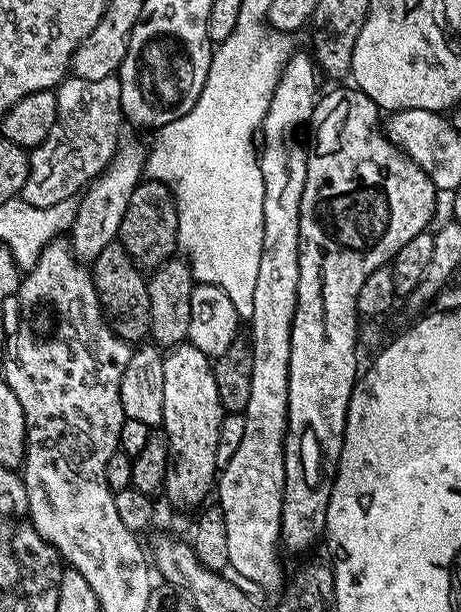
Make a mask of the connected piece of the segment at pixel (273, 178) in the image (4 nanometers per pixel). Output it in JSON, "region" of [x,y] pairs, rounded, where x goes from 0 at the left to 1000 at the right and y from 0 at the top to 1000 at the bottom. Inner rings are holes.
{"region":[[[636,85],[614,109],[603,139],[586,158],[577,191],[564,201],[560,216],[560,258],[568,276],[568,426],[560,426],[560,459],[551,466],[551,511],[547,533],[547,614],[542,616],[542,655],[525,673],[534,703],[525,706],[525,722],[516,727],[499,760],[490,760],[473,776],[473,827],[490,855],[490,904],[495,926],[523,940],[523,948],[540,946],[581,966],[605,967],[620,938],[607,928],[607,846],[616,817],[616,703],[625,693],[625,592],[629,590],[629,544],[642,510],[646,482],[646,440],[651,438],[651,330],[664,309],[664,276],[670,248],[659,247],[649,214],[662,212],[675,196],[690,147],[685,149],[690,113],[683,98],[666,87]]]}

